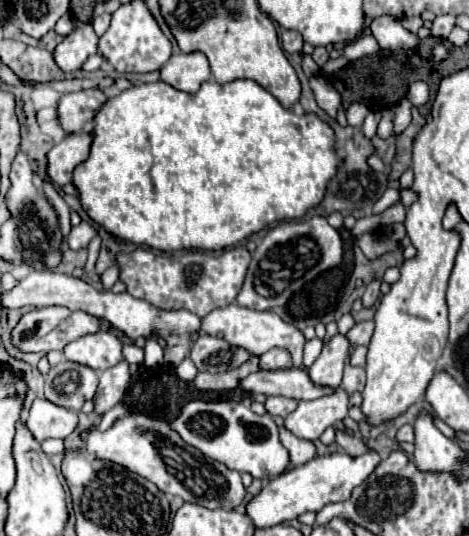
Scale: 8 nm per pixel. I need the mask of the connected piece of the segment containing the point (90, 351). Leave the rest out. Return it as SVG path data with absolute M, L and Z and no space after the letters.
M94 332L74 340L64 348L64 356L94 370L106 370L124 360L122 342L112 332Z

